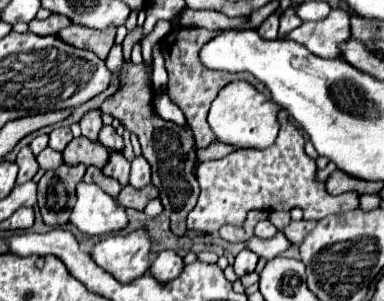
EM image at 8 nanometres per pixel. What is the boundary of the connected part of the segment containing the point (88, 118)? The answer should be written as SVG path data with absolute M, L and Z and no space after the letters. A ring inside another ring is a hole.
M93 108L93 110L85 112L85 116L79 122L79 126L83 130L83 136L87 136L91 140L97 140L97 134L101 130L101 124L103 122L101 122L101 110L99 108Z

